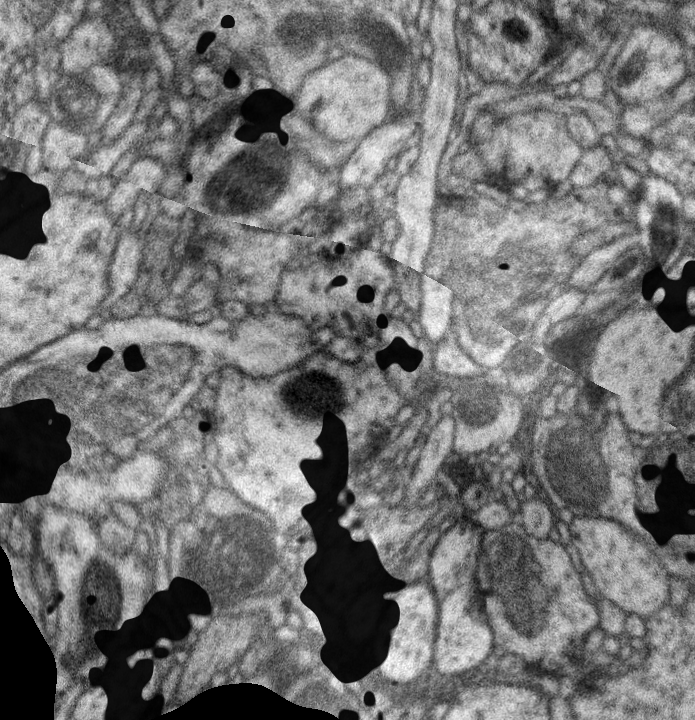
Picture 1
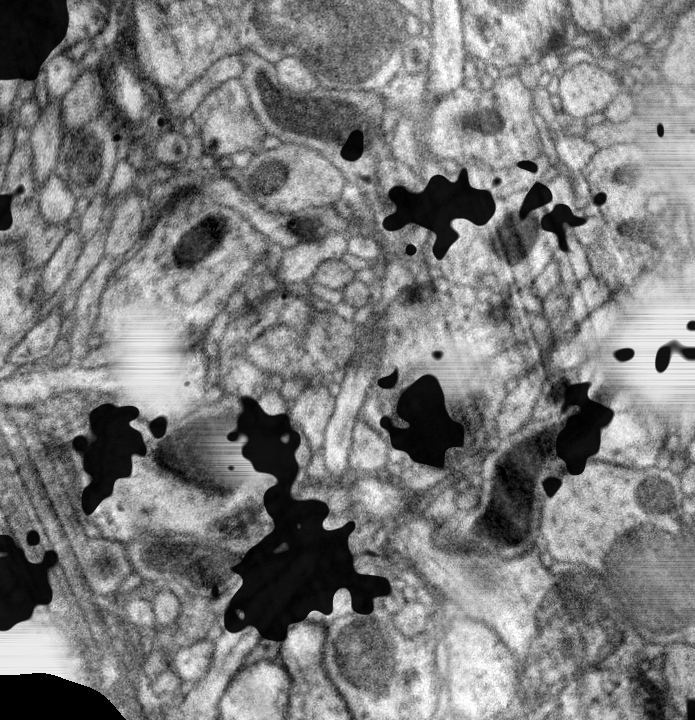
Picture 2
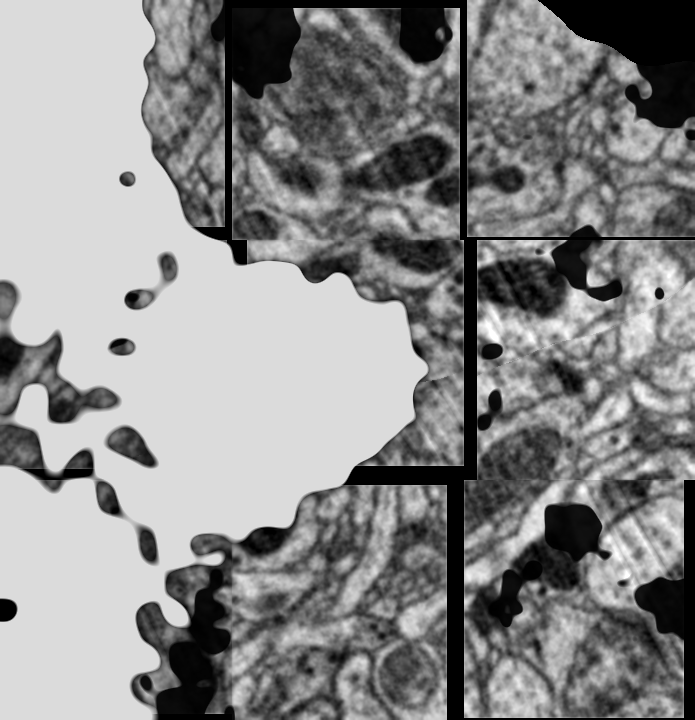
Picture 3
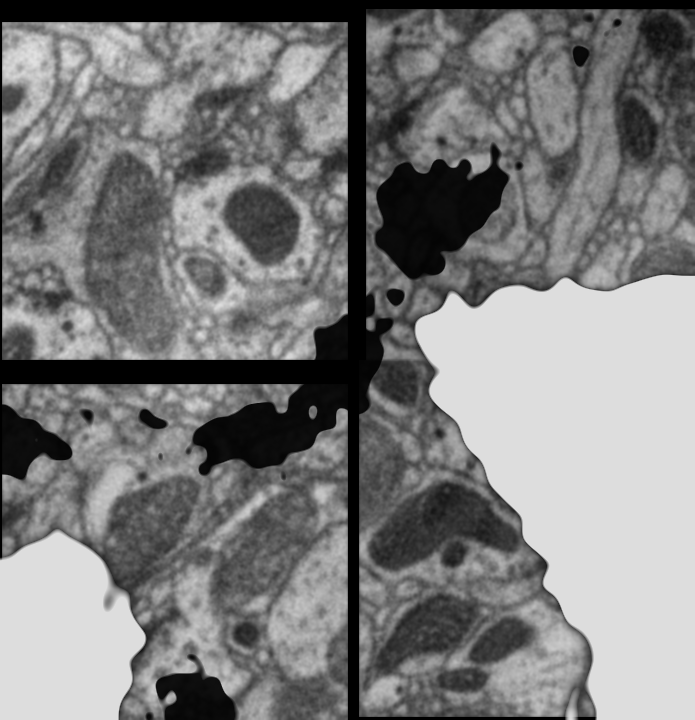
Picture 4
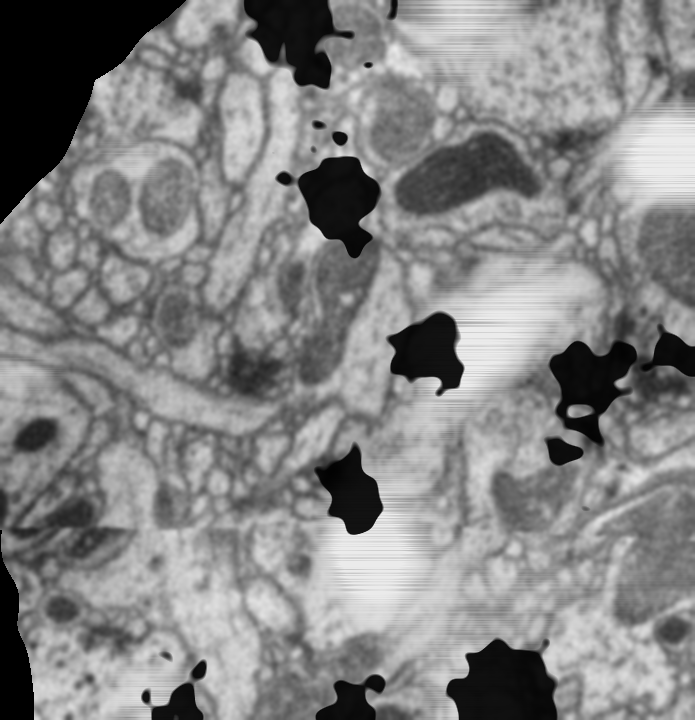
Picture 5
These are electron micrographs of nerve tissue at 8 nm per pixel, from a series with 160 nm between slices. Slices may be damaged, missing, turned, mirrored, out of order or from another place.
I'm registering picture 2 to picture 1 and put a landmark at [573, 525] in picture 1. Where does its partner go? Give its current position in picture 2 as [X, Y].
[457, 619]

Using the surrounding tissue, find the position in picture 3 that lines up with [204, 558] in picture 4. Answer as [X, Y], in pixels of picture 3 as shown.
[536, 514]

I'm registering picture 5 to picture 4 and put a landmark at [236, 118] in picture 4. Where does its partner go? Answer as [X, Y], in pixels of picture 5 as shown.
[275, 457]

